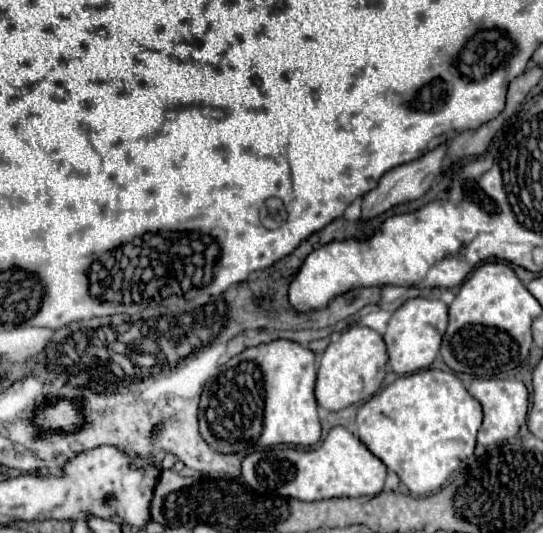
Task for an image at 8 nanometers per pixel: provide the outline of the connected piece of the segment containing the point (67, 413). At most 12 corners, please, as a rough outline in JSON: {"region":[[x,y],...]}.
{"region":[[71,399],[41,405],[35,423],[75,431],[83,425]]}

